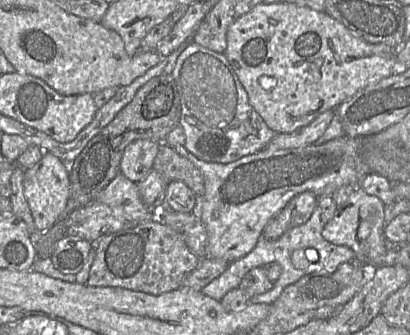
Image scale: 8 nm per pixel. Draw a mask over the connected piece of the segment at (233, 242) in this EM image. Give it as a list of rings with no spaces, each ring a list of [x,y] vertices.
[[[343,135],[319,145],[311,144],[301,148],[264,148],[228,164],[206,162],[188,151],[184,145],[173,146],[178,154],[192,162],[204,176],[204,194],[198,197],[197,214],[208,234],[205,258],[222,259],[231,263],[248,254],[256,246],[268,222],[299,193],[310,191],[318,198],[331,196],[343,185],[357,185],[362,178],[359,173],[362,141],[361,138]]]

